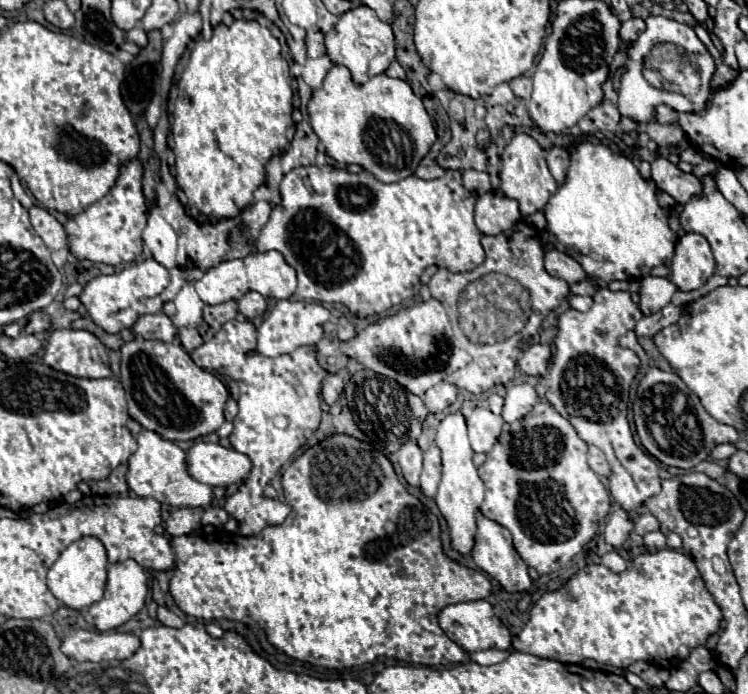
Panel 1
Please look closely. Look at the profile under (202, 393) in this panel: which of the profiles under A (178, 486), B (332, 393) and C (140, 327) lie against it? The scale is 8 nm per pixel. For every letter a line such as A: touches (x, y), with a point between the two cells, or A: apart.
A: touches (157, 433)
B: apart
C: touches (154, 339)

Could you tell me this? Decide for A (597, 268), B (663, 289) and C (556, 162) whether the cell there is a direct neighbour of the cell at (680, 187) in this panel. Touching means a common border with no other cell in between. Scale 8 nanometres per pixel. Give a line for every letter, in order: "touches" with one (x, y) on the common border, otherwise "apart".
A: touches (655, 183)
B: apart
C: apart

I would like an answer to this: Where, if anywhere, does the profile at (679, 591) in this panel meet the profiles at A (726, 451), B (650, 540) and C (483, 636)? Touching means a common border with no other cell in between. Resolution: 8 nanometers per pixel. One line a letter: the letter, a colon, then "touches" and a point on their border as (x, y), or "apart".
A: apart
B: touches (655, 550)
C: touches (494, 648)

